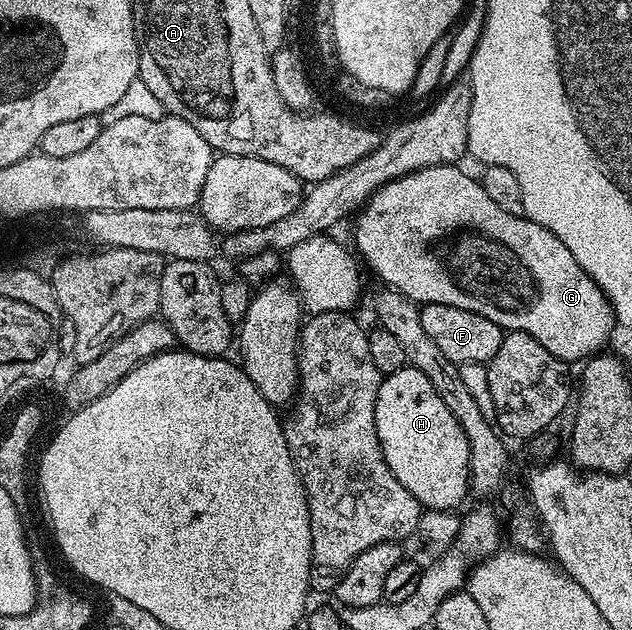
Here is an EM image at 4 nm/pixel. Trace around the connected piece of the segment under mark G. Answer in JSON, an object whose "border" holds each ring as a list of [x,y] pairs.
{"border":[[[457,164],[428,166],[378,188],[361,207],[353,226],[353,242],[360,261],[366,267],[369,265],[385,281],[382,283],[386,287],[398,290],[411,301],[451,304],[451,308],[479,312],[479,316],[495,320],[506,332],[518,330],[535,336],[551,356],[566,364],[580,363],[602,353],[615,331],[609,297],[597,287],[590,274],[579,268],[579,260],[571,256],[559,236],[527,217],[503,212],[483,192],[480,181],[474,175],[472,178],[464,174],[461,168]]]}

